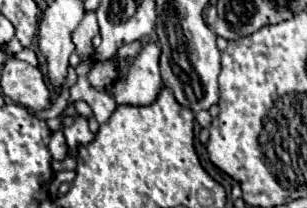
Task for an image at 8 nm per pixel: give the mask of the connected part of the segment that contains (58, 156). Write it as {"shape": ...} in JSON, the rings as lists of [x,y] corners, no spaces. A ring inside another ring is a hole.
{"shape":[[[61,130],[53,132],[51,134],[51,140],[49,140],[49,152],[55,160],[63,160],[65,154],[67,154],[67,144],[65,144],[65,136]]]}

